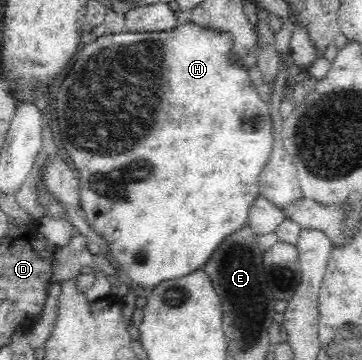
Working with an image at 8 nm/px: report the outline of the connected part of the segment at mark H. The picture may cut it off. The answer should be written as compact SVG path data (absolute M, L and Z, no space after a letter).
M192 20L184 21L182 24L176 25L174 29L166 31L105 33L102 36L98 36L95 41L91 41L84 45L83 49L76 55L76 62L72 69L70 69L67 78L63 81L62 87L58 89L58 125L60 125L62 141L64 141L66 147L64 147L62 143L59 143L59 145L62 147L63 155L72 159L76 166L75 170L80 172L80 206L82 206L83 214L86 215L93 231L96 231L96 234L101 235L102 239L108 243L109 251L119 263L119 267L124 269L132 282L139 288L142 288L143 291L153 289L155 286L158 286L158 283L170 279L182 278L193 271L201 269L212 251L218 247L218 243L222 243L222 239L228 237L228 235L234 233L234 231L238 231L238 229L241 229L244 225L247 225L252 202L260 196L259 178L264 170L264 166L268 164L274 145L273 119L269 110L269 104L262 100L260 94L258 94L258 85L254 85L252 81L250 81L248 67L238 63L235 57L233 57L233 53L231 53L232 46L233 39L227 31L216 31L214 27L202 27L201 25L196 25Z

